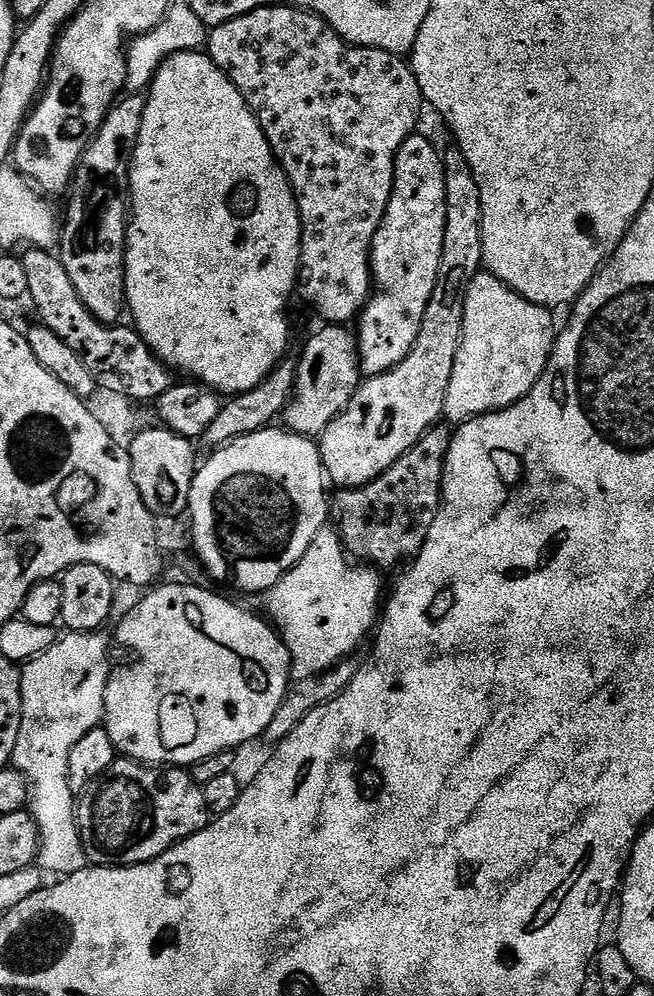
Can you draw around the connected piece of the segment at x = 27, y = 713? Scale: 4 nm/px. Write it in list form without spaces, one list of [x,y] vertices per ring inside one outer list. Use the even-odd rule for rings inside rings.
[[[102,630],[67,633],[48,651],[21,667],[22,726],[11,767],[28,778],[30,811],[40,831],[38,864],[56,878],[74,874],[88,864],[80,827],[76,825],[78,800],[68,775],[70,752],[90,730],[101,727],[104,719],[106,686],[112,669],[108,662],[112,640],[105,634]]]

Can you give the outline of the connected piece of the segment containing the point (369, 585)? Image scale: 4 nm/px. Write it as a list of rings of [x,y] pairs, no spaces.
[[[325,526],[318,530],[318,534],[314,534],[310,550],[302,554],[302,558],[280,579],[280,583],[263,593],[262,600],[268,607],[267,619],[280,633],[280,639],[290,654],[292,676],[296,680],[322,674],[334,667],[339,660],[345,660],[347,656],[353,655],[357,651],[356,647],[363,642],[364,635],[368,631],[369,635],[377,627],[378,613],[382,608],[379,575],[381,576],[381,573],[375,567],[361,566],[353,562],[344,551],[339,531],[335,527]]]

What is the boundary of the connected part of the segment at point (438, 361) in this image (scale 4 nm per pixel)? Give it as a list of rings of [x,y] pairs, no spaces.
[[[455,146],[449,148],[449,152],[445,151],[442,156],[444,161],[444,177],[446,178],[446,230],[444,231],[444,249],[442,250],[442,262],[438,266],[438,282],[434,286],[434,294],[430,294],[430,306],[426,306],[426,314],[422,318],[422,330],[418,330],[418,338],[414,342],[410,354],[406,354],[406,358],[402,358],[402,362],[398,362],[398,366],[394,366],[389,372],[383,372],[381,376],[367,377],[361,383],[360,389],[354,394],[354,398],[350,398],[346,410],[342,410],[342,414],[338,414],[338,418],[334,418],[334,422],[330,422],[330,426],[326,426],[326,430],[318,437],[320,460],[324,463],[324,475],[331,483],[333,480],[337,484],[335,487],[340,490],[345,488],[361,488],[370,482],[374,482],[374,478],[378,478],[383,472],[390,470],[390,466],[394,466],[394,462],[398,462],[398,458],[405,456],[426,433],[437,427],[438,421],[444,415],[446,390],[450,386],[450,378],[454,374],[454,362],[456,361],[458,346],[462,338],[466,290],[470,286],[472,279],[482,270],[484,262],[484,247],[482,246],[482,194],[478,190],[478,182],[470,170],[470,162],[466,162],[466,158],[460,153],[459,148]]]

